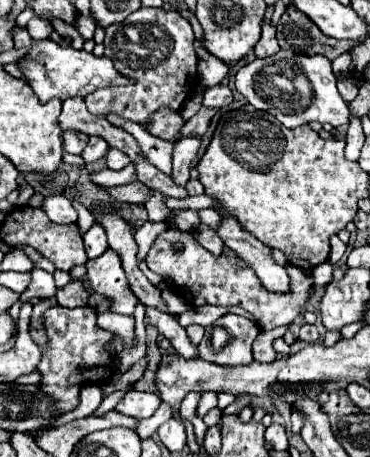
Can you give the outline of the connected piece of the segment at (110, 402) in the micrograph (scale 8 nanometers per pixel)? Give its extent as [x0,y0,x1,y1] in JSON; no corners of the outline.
[92,391,126,415]

